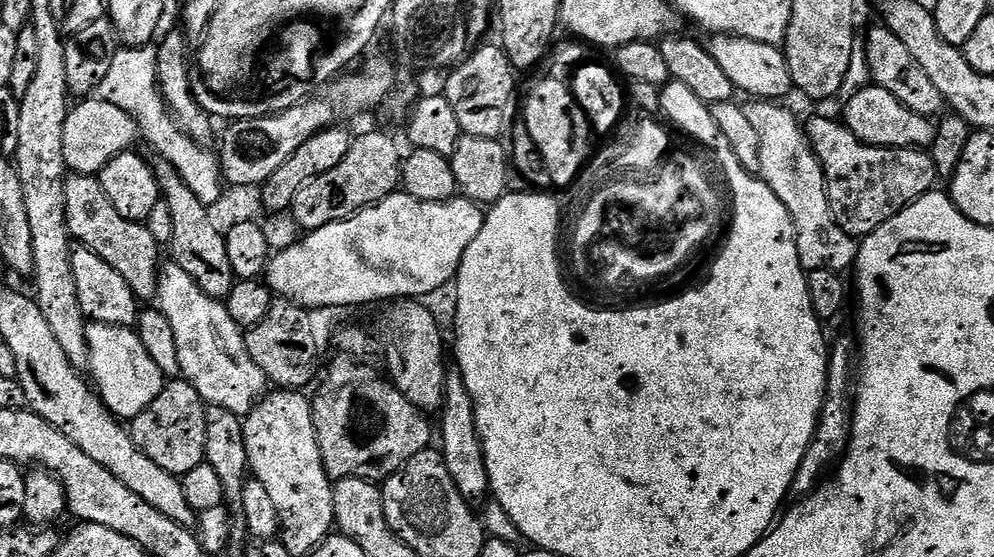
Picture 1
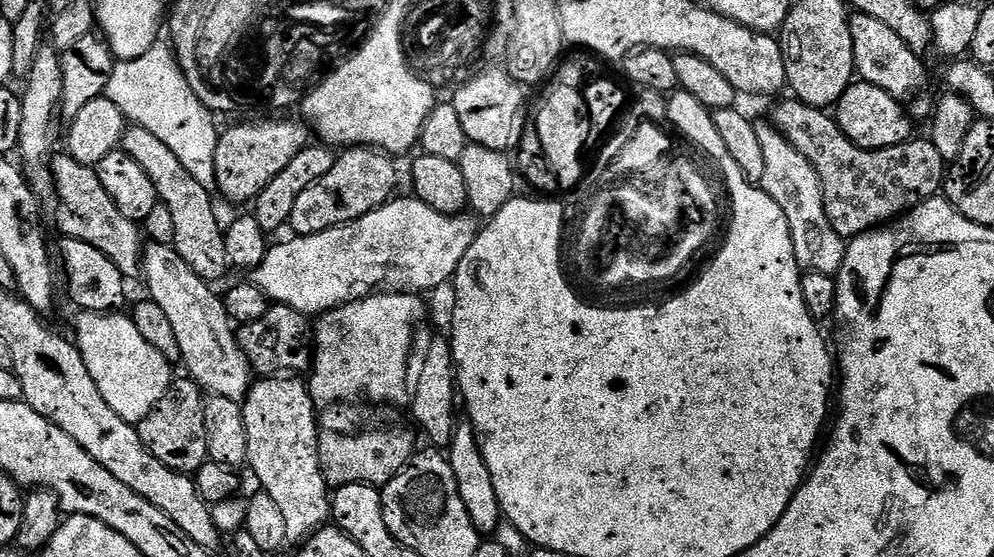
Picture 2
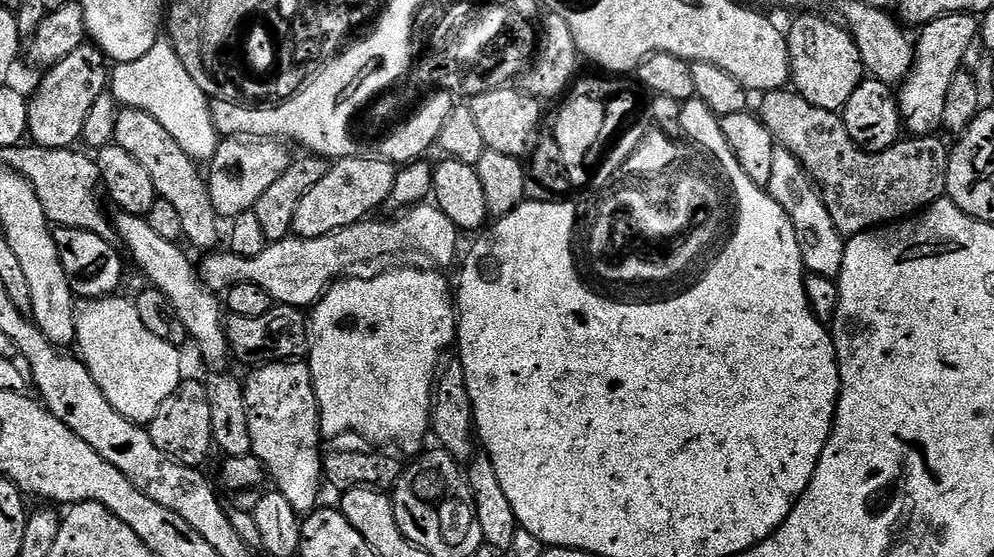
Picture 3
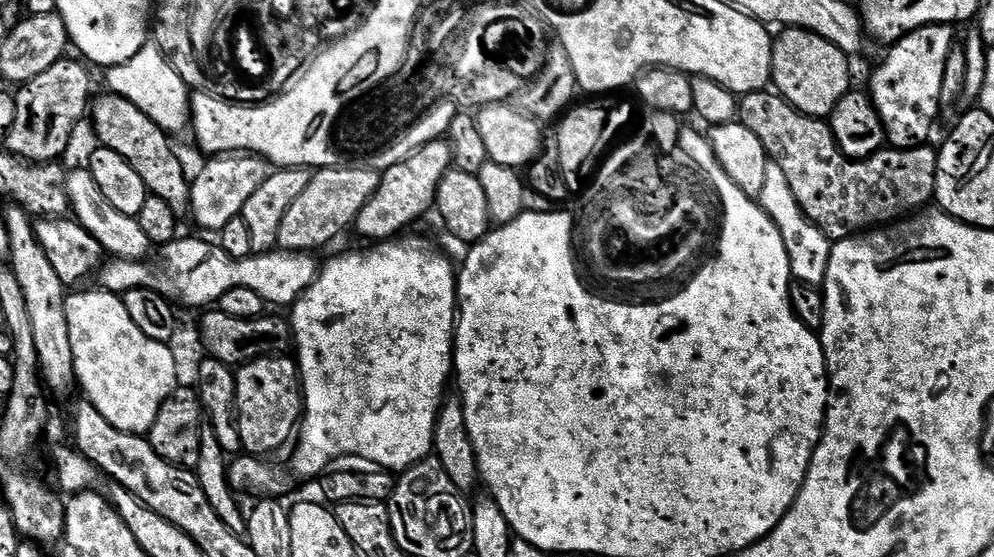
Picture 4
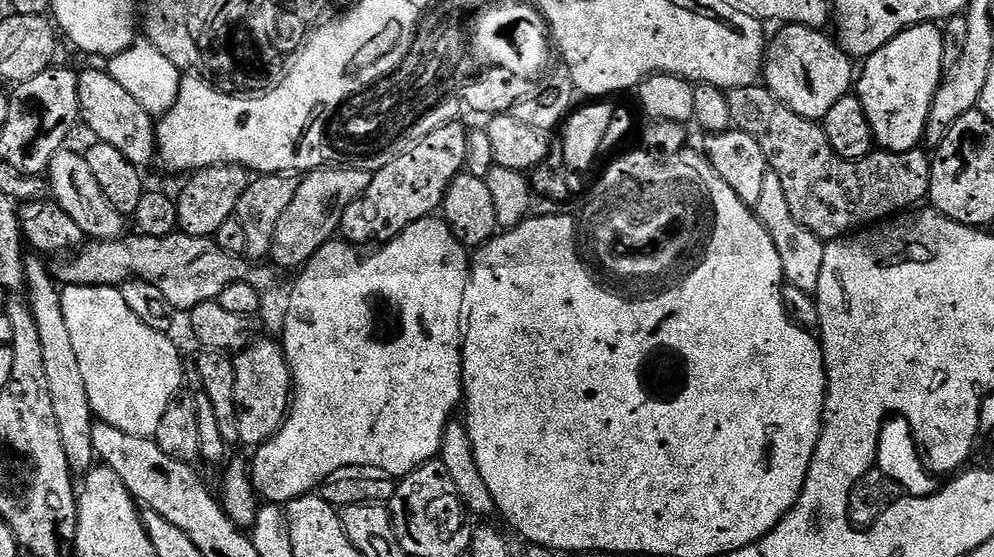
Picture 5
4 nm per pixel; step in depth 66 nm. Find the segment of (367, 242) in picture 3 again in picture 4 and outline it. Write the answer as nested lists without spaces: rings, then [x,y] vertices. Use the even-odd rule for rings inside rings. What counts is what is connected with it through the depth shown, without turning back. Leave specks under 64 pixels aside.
[[[177,238],[163,245],[164,268],[151,268],[148,262],[112,258],[99,269],[99,287],[106,292],[123,294],[135,288],[152,288],[169,302],[181,300],[188,308],[207,309],[215,305],[226,294],[226,290],[245,288],[254,290],[265,305],[295,304],[303,292],[316,280],[318,263],[316,256],[306,252],[273,250],[242,258],[230,258],[219,243],[207,244],[204,240]],[[109,263],[109,264],[108,264]],[[108,264],[108,265],[107,265]],[[208,304],[208,305],[207,305]]]

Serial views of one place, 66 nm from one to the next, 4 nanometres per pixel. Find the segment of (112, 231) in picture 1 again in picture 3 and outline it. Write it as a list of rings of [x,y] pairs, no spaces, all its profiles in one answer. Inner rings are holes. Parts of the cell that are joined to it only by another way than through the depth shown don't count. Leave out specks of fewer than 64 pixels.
[[[33,147],[24,164],[22,175],[35,192],[40,211],[49,225],[56,228],[99,229],[100,208],[96,205],[98,168],[91,164],[82,153],[72,148]]]

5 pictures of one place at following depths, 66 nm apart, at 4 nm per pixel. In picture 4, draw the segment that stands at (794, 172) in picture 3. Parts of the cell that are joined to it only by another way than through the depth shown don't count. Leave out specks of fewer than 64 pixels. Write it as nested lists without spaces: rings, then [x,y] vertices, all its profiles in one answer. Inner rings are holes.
[[[771,162],[766,166],[766,182],[762,182],[762,194],[758,197],[758,203],[772,219],[774,226],[778,226],[778,234],[782,234],[782,242],[790,258],[793,281],[801,285],[823,285],[826,270],[830,266],[833,241],[828,239],[820,227],[808,221],[798,206],[798,198],[794,198],[794,190],[790,190],[790,182],[786,182],[786,174],[782,174],[782,166]]]

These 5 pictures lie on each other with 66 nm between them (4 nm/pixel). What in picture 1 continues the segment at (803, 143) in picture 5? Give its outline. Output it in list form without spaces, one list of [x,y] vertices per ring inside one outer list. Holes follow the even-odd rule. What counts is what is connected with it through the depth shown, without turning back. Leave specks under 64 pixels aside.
[[[824,116],[807,121],[806,131],[828,182],[830,210],[846,234],[857,238],[869,236],[882,222],[890,222],[894,214],[937,187],[931,151],[863,144],[839,119],[827,120]]]

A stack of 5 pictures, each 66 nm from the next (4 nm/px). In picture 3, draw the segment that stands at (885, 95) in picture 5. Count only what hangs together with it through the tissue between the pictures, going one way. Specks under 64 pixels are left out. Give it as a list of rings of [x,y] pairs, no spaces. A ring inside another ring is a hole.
[[[955,12],[952,16],[943,16],[937,20],[931,20],[929,24],[923,25],[923,27],[919,29],[919,32],[920,41],[918,41],[917,44],[915,41],[914,44],[914,59],[906,75],[903,77],[902,83],[899,85],[898,90],[900,90],[900,93],[897,95],[895,93],[894,103],[900,116],[901,125],[903,125],[907,131],[909,128],[909,130],[912,131],[909,133],[911,133],[913,137],[924,138],[929,135],[928,124],[931,124],[936,103],[941,97],[943,74],[944,72],[955,73],[957,69],[963,65],[960,63],[963,62],[964,55],[968,52],[968,47],[971,46],[972,40],[974,44],[978,36],[978,20],[975,15]]]

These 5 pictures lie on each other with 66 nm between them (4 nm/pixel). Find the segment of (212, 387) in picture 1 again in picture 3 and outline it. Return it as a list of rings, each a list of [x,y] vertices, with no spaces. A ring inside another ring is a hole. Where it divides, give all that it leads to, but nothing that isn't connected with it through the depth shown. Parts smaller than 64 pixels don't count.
[[[138,220],[132,223],[130,228],[130,250],[134,256],[135,262],[140,266],[145,276],[150,280],[149,284],[155,291],[159,292],[169,303],[169,307],[175,316],[175,319],[184,326],[185,330],[193,337],[194,344],[201,350],[201,354],[207,365],[220,364],[229,357],[228,340],[224,334],[224,320],[222,317],[221,301],[212,295],[203,285],[200,285],[194,266],[192,268],[189,260],[182,256],[181,252],[176,249],[177,245],[173,241],[167,241],[156,234],[151,225],[144,220]]]

